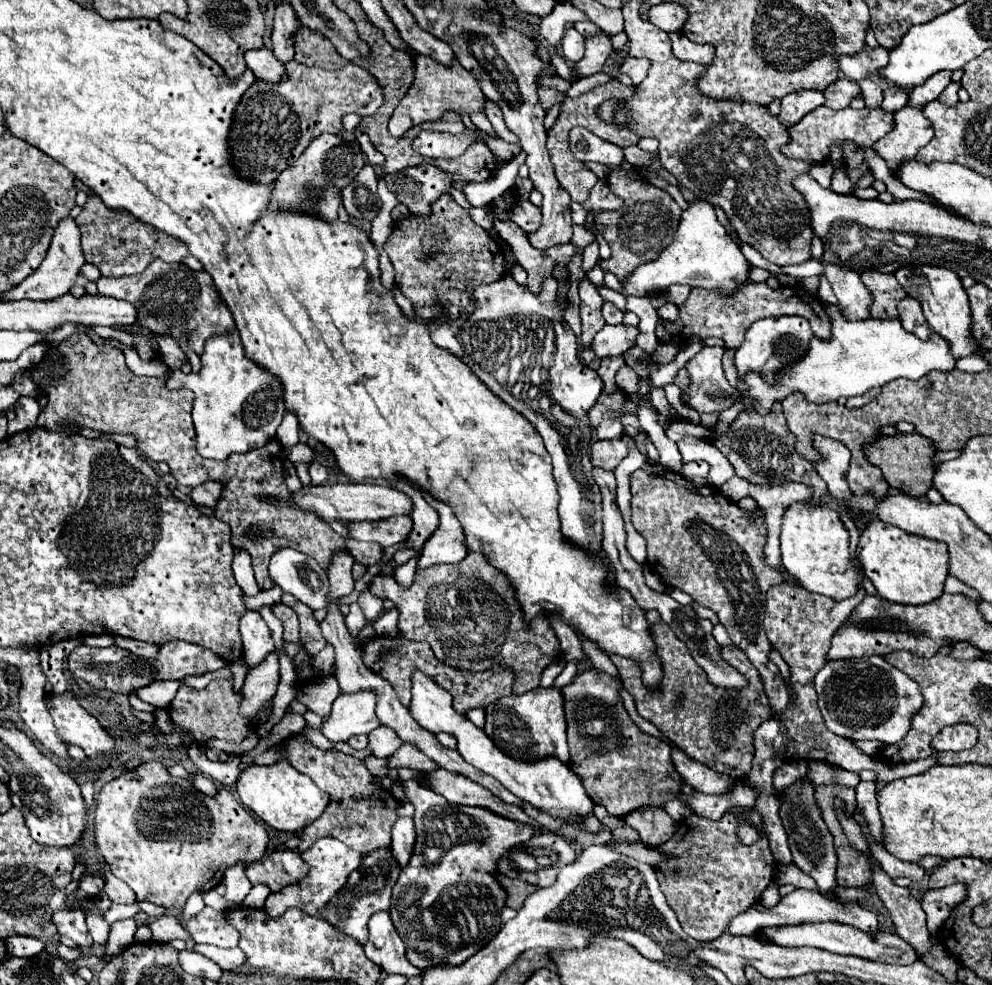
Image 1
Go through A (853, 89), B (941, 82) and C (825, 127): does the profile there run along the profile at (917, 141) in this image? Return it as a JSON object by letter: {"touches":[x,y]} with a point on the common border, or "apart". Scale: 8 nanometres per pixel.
{"A":"apart","B":{"touches":[915,105]},"C":{"touches":[888,131]}}

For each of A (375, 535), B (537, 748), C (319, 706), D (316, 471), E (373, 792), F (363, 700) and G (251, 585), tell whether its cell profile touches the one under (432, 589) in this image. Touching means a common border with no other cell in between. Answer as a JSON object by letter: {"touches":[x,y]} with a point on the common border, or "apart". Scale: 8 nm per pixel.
{"A":"apart","B":{"touches":[525,692]},"C":"apart","D":"apart","E":"apart","F":"apart","G":"apart"}

